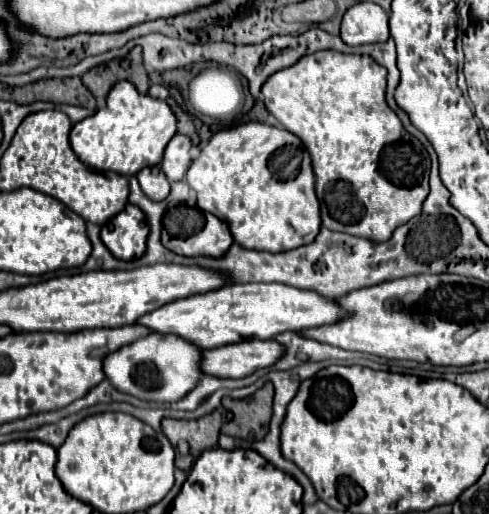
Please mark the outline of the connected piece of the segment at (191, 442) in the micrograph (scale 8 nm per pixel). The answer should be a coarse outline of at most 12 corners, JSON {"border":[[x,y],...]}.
{"border":[[219,409],[197,421],[163,419],[161,429],[189,471],[205,449],[217,447]]}

